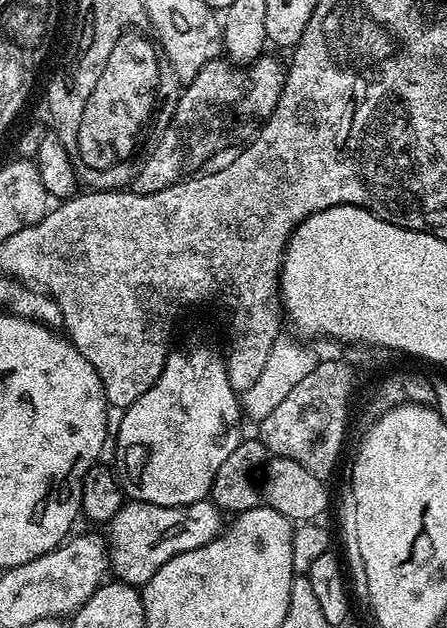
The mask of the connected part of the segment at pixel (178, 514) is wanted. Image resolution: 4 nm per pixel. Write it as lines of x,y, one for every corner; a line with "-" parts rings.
209,498
192,505
148,505
133,501
123,502
122,507
108,521
108,554
110,567
119,580
141,588
172,557
208,545
222,531
224,512

